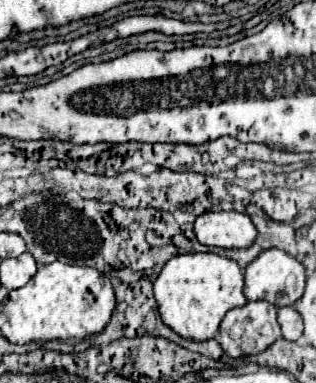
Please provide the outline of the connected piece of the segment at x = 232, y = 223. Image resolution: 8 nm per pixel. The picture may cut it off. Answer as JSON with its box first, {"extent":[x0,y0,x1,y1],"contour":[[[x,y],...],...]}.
{"extent":[195,212,257,248],"contour":[[[203,212],[195,218],[197,240],[205,246],[247,248],[253,244],[257,230],[247,214],[241,212]]]}

